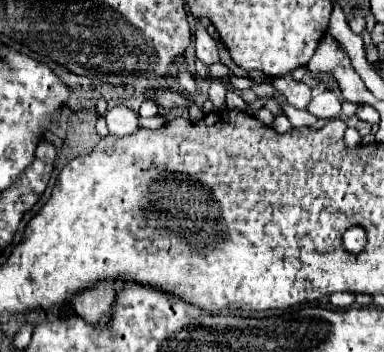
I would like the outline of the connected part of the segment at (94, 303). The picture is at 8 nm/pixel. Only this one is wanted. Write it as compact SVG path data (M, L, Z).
M102 282L102 286L94 286L94 290L82 290L82 294L74 298L72 306L76 314L82 316L86 322L104 326L110 320L114 296L116 296L114 282Z

